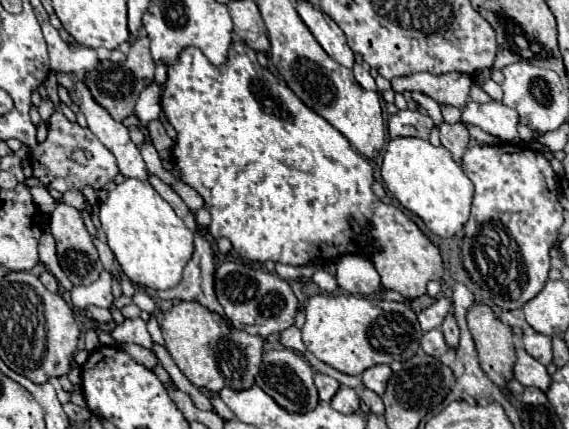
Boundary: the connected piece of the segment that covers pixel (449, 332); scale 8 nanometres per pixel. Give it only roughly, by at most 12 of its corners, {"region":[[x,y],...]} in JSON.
{"region":[[453,316],[441,324],[441,332],[449,348],[457,346],[459,328]]}

